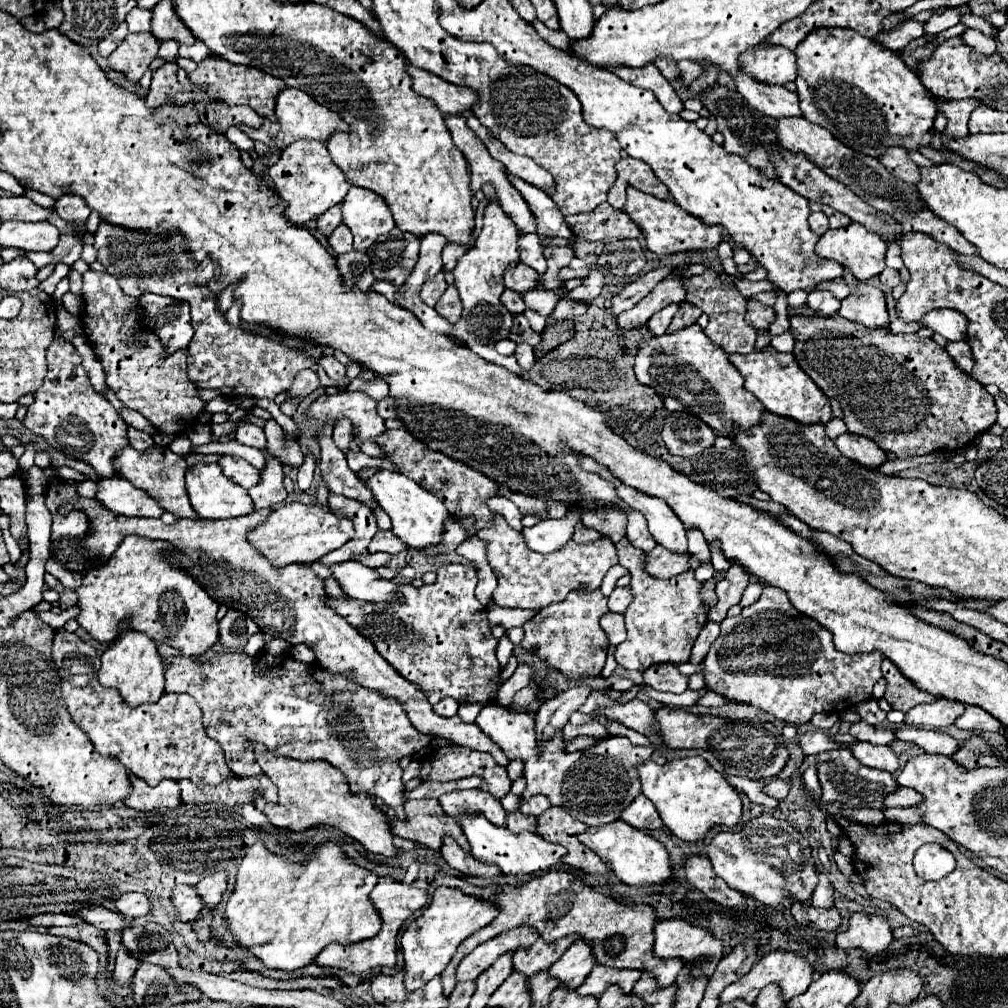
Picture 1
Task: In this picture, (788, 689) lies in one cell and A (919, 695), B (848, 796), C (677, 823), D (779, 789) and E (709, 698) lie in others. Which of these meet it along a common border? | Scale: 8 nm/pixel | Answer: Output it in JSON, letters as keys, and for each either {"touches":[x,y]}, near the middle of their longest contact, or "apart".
{"A":{"touches":[880,667]},"B":"apart","C":"apart","D":"apart","E":{"touches":[720,695]}}

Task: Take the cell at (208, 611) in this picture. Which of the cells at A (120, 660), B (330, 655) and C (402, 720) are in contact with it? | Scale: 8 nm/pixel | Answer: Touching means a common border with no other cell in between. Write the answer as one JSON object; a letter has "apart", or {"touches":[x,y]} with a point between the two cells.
{"A":{"touches":[143,633]},"B":{"touches":[180,561]},"C":{"touches":[184,654]}}

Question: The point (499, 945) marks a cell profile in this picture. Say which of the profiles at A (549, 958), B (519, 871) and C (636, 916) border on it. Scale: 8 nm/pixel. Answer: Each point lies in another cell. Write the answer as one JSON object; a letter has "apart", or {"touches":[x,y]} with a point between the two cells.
{"A":{"touches":[527,946]},"B":"apart","C":{"touches":[490,939]}}

